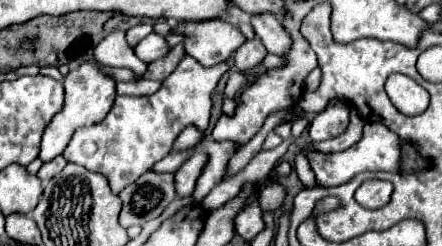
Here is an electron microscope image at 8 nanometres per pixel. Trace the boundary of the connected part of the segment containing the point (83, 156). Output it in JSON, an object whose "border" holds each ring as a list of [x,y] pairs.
{"border":[[[185,56],[175,72],[163,80],[161,88],[151,96],[117,96],[111,112],[103,122],[81,126],[71,142],[67,144],[63,158],[85,166],[91,172],[107,176],[109,186],[119,194],[125,186],[133,184],[143,172],[147,172],[155,162],[165,158],[171,150],[173,140],[183,128],[193,124],[199,130],[209,126],[211,118],[211,94],[219,78],[231,68],[231,62],[221,62],[213,68],[201,66],[191,56]]]}

